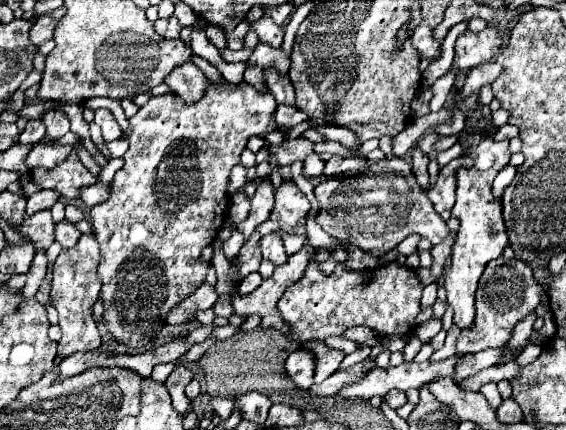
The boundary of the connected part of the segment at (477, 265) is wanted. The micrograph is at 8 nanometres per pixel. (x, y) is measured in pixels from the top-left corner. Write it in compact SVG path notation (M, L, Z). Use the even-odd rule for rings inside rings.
M459 88L453 94L453 102L455 106L459 106L459 110L465 112L465 128L469 134L479 134L479 132L489 132L489 128L493 128L489 132L487 138L483 138L477 146L469 146L463 150L463 156L471 156L473 158L473 166L471 168L459 168L457 170L457 202L451 210L451 216L457 218L461 222L459 226L459 234L457 240L453 244L453 254L451 254L451 268L445 274L445 290L447 290L447 302L453 306L455 310L455 324L459 328L471 328L473 326L473 316L475 316L475 290L477 290L477 282L487 266L487 262L499 258L503 254L503 250L509 246L509 238L507 238L507 228L501 216L501 196L495 196L491 186L495 176L509 164L511 152L509 152L509 140L503 142L495 142L493 134L497 132L497 128L491 122L485 122L481 118L481 102L479 102L479 92L471 94L471 96L461 96Z

